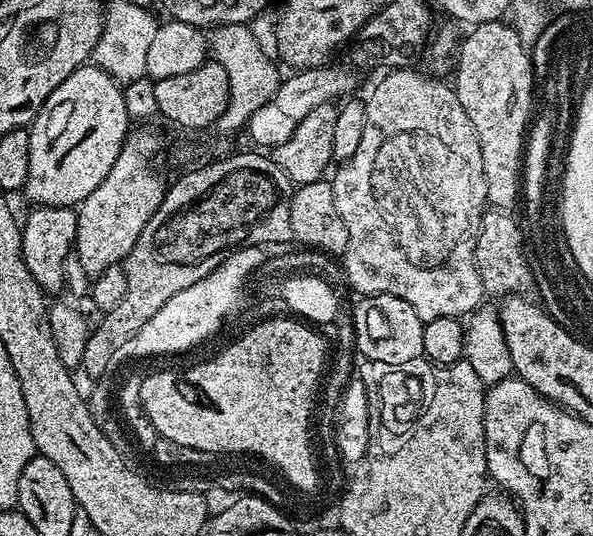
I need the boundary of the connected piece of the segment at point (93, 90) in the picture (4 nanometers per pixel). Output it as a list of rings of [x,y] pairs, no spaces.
[[[93,63],[83,64],[48,94],[38,117],[29,125],[30,153],[24,196],[34,206],[47,204],[53,208],[74,208],[81,204],[100,182],[104,182],[104,178],[108,178],[108,170],[112,170],[112,162],[116,162],[131,128],[132,119],[125,108],[125,94],[119,81]]]

